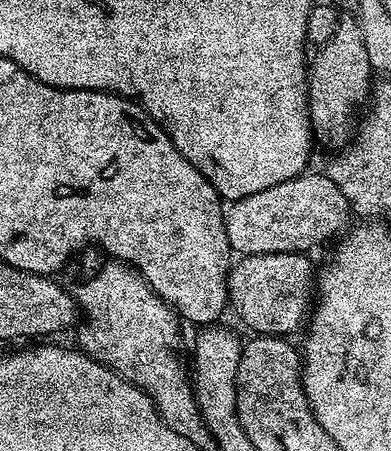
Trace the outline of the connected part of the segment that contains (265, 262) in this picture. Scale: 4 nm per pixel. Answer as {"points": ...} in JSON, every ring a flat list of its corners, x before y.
{"points":[[302,252,257,254,236,259,227,275,230,311,235,311,252,328,252,333,290,337,290,332,297,331,302,324,304,327,313,300,313,268,311,272,311,264,307,259]]}

